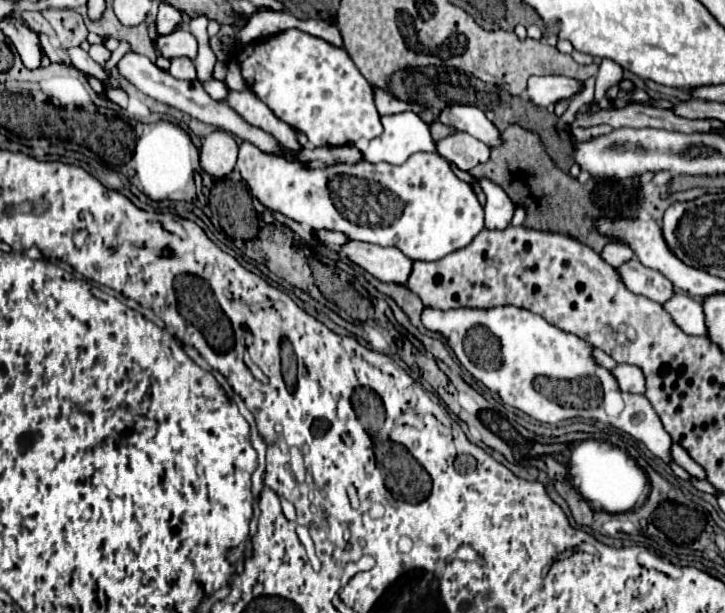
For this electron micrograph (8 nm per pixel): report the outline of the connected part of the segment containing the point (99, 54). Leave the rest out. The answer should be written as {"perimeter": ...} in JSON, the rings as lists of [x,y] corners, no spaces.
{"perimeter":[[[93,44],[93,46],[91,46],[91,50],[89,50],[89,56],[91,56],[97,64],[101,64],[101,66],[103,66],[103,64],[111,58],[111,52],[109,52],[103,44]]]}

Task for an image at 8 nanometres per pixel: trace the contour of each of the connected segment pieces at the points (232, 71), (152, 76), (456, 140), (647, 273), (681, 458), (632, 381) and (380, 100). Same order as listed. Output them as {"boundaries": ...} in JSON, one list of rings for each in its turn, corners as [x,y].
{"boundaries":[[[[233,60],[233,62],[227,64],[227,86],[229,86],[231,90],[235,90],[235,92],[247,90],[245,78],[243,78],[243,74],[241,74],[241,66],[239,66],[237,60]]],[[[135,52],[125,54],[125,56],[121,58],[121,62],[117,64],[117,68],[119,68],[119,72],[121,72],[127,80],[131,80],[143,94],[147,94],[147,96],[151,96],[151,98],[155,98],[155,100],[159,100],[159,102],[163,102],[163,104],[167,104],[167,106],[171,106],[171,108],[177,108],[177,110],[181,110],[181,112],[185,112],[185,114],[189,114],[189,116],[201,120],[201,122],[207,122],[207,124],[213,124],[213,126],[217,126],[217,128],[221,128],[221,130],[233,132],[233,134],[237,134],[239,138],[243,138],[243,140],[255,144],[255,146],[261,148],[263,152],[281,154],[279,142],[277,142],[271,134],[267,134],[267,132],[263,132],[263,130],[259,130],[259,128],[247,124],[247,122],[245,122],[233,108],[229,108],[225,102],[215,102],[215,100],[203,90],[203,86],[201,86],[199,80],[193,80],[193,82],[191,82],[191,80],[177,80],[177,78],[173,78],[167,70],[161,70],[161,68],[155,66],[149,58],[141,56],[141,54],[135,54]]],[[[455,132],[447,138],[437,140],[435,148],[441,158],[455,164],[463,172],[469,172],[477,164],[489,160],[489,146],[465,132]]],[[[637,258],[617,268],[617,272],[631,292],[651,298],[657,304],[665,304],[675,294],[673,282],[669,282],[669,278],[665,278],[659,270],[643,266],[641,262],[637,262]]],[[[675,442],[673,444],[673,460],[681,466],[681,468],[685,468],[691,476],[697,476],[697,478],[705,478],[705,472],[703,472],[703,468],[701,466],[697,466],[691,458],[689,458],[689,454]]],[[[619,364],[613,370],[621,390],[625,392],[633,392],[633,394],[643,394],[645,392],[645,376],[637,366],[631,364]]],[[[375,86],[375,106],[377,106],[377,112],[383,116],[383,114],[397,114],[397,112],[405,112],[405,110],[413,110],[415,114],[421,114],[421,110],[429,110],[429,106],[417,106],[417,104],[407,104],[407,102],[401,102],[397,98],[393,98],[387,90],[381,90]]]]}

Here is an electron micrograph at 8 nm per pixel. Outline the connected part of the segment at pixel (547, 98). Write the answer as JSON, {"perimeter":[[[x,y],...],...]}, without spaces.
{"perimeter":[[[531,76],[527,94],[537,106],[557,104],[559,100],[571,100],[585,90],[585,82],[577,82],[567,76]]]}

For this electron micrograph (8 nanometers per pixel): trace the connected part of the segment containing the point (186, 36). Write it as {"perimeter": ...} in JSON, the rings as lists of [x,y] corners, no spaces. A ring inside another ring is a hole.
{"perimeter":[[[179,28],[177,32],[173,32],[169,36],[159,36],[157,50],[165,58],[187,56],[187,58],[195,60],[195,56],[197,56],[197,38],[187,28]]]}

